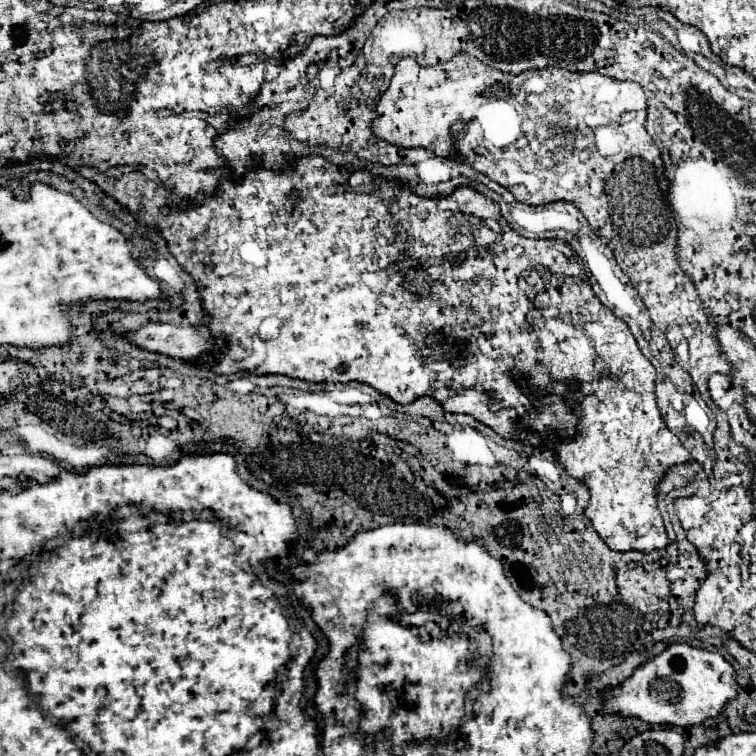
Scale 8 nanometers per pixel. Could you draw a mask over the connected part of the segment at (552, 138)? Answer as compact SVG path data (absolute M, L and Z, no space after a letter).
M459 53L451 61L433 67L419 67L411 57L401 59L395 67L389 89L381 95L375 107L371 131L377 139L385 139L397 147L423 147L433 151L437 157L459 157L461 163L509 189L515 201L533 207L549 205L553 201L573 203L585 215L591 229L609 241L617 265L625 275L629 275L649 311L651 321L665 333L671 349L675 351L677 363L691 375L703 401L715 413L717 429L713 439L731 439L725 413L709 397L707 379L715 371L731 373L733 365L721 359L719 343L713 337L713 327L709 323L709 313L703 307L695 285L677 265L677 225L665 191L669 183L661 173L663 163L659 147L643 127L645 117L647 99L639 83L617 81L601 73L571 73L559 67L531 69L513 75L497 71L469 53Z

